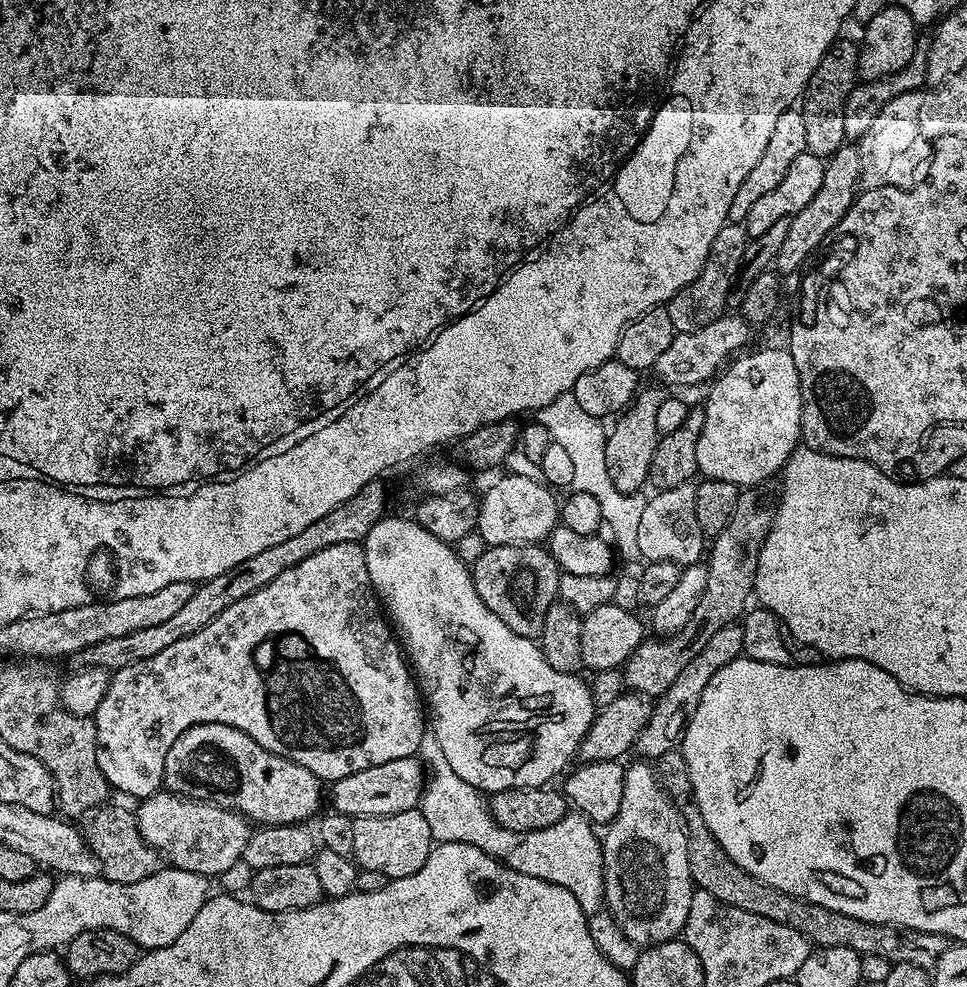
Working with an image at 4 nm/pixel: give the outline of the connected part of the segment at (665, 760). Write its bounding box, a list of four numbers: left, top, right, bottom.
[654,750,950,970]

